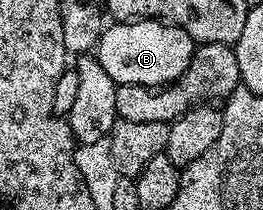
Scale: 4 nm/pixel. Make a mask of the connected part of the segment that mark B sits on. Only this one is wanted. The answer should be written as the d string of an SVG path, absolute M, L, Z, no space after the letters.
M134 19L113 23L102 32L97 40L95 56L97 61L111 75L117 86L135 83L147 87L169 85L183 71L187 71L187 63L191 63L191 55L195 42L187 31L177 25L170 25L156 19Z

